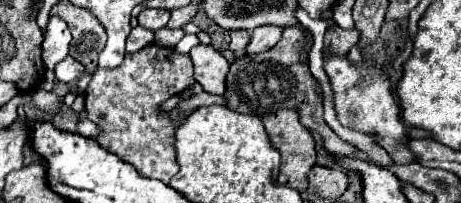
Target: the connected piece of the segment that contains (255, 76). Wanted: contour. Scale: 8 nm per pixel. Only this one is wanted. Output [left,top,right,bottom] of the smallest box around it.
[225,27,357,155]

